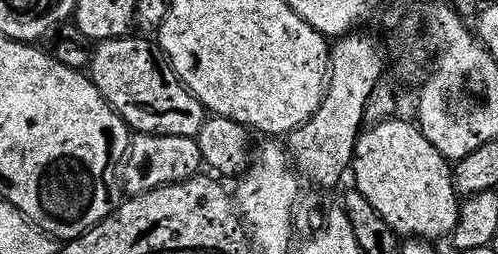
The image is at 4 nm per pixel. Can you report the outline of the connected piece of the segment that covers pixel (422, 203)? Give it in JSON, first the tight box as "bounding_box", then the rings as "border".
{"bounding_box":[351,117,461,238],"border":[[[392,117],[362,130],[351,171],[357,174],[356,190],[398,236],[424,238],[427,231],[444,238],[458,226],[461,201],[454,184],[454,168],[427,141],[416,122]]]}

